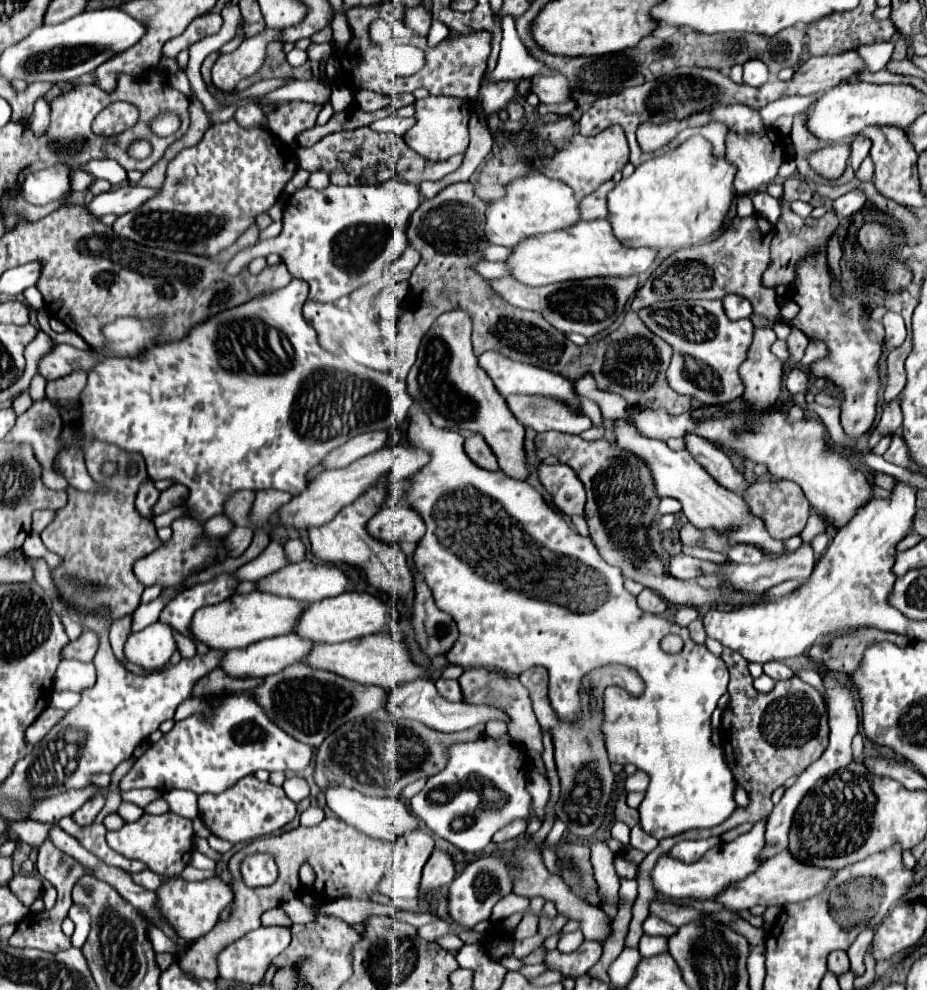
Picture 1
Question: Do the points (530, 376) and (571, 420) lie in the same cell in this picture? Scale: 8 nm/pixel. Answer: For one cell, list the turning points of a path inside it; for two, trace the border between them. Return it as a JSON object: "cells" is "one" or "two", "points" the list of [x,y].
{"cells":"two","points":[[505,398],[513,394],[549,397],[555,399],[557,402],[573,407],[574,409],[576,409],[576,411],[582,412]]}

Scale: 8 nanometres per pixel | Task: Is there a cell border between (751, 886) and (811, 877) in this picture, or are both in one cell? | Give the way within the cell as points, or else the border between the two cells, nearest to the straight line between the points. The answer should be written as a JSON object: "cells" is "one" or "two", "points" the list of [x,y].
{"cells":"one","points":[[785,893]]}

